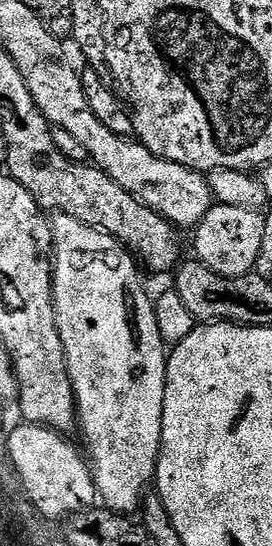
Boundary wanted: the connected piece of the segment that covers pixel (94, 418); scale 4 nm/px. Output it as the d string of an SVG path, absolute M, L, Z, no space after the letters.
M72 221L71 230L75 233L75 242L56 241L53 246L53 277L51 279L51 294L55 297L55 319L61 336L61 344L67 361L67 371L71 377L71 387L75 393L77 407L77 426L83 429L83 438L87 441L87 450L91 453L91 462L95 465L95 486L103 497L102 505L116 514L130 515L140 509L141 503L148 493L155 476L155 463L159 461L159 445L163 431L163 401L167 387L167 359L168 351L163 351L163 330L159 327L159 318L155 315L155 306L151 303L149 295L143 291L143 282L139 279L140 267L132 257L126 246L118 242L112 234L106 234L96 226L84 222Z

